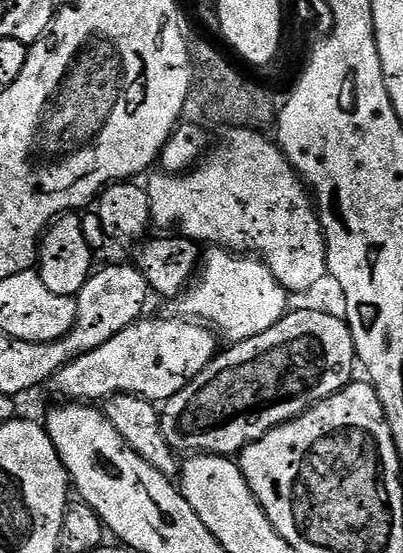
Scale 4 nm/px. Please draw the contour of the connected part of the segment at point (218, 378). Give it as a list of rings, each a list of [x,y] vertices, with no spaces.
[[[304,307],[296,309],[286,313],[275,327],[263,331],[263,335],[225,347],[229,349],[222,348],[211,364],[183,387],[183,391],[164,402],[160,410],[161,426],[174,451],[181,455],[213,453],[217,457],[232,458],[251,443],[263,439],[267,431],[295,420],[312,405],[327,400],[354,380],[353,365],[355,369],[357,352],[349,324],[334,315],[309,311]]]

